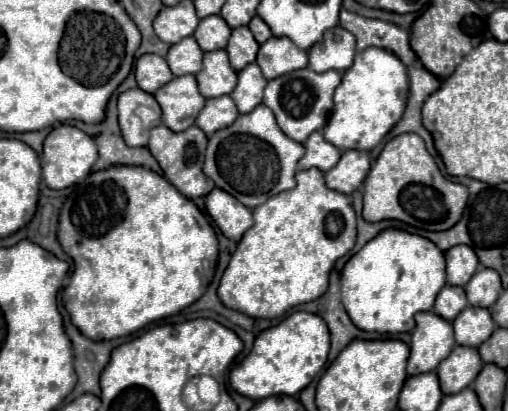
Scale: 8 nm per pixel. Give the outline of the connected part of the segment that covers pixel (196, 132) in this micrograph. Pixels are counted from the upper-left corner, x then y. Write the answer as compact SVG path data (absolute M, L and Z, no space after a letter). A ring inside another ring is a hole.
M158 125L156 129L152 129L150 133L150 143L148 143L148 149L150 153L158 159L162 171L164 171L164 177L180 191L184 193L186 197L194 199L194 197L206 197L212 189L214 189L214 181L204 177L202 173L202 163L204 163L204 149L206 149L206 143L208 143L208 137L206 133L192 125L188 127L186 131L172 131L168 129L166 125Z

